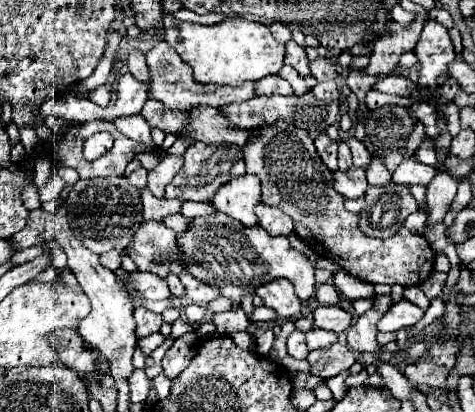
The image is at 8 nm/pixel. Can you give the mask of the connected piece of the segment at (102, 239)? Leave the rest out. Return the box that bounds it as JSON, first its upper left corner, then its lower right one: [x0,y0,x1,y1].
[67,177,143,255]

